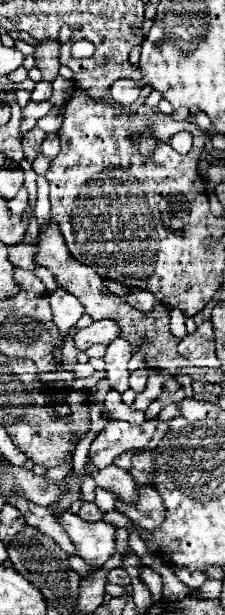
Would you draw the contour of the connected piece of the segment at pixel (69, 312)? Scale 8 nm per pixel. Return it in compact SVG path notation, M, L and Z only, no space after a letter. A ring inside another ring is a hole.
M57 287L55 291L49 293L49 301L51 301L51 309L53 309L53 321L57 323L61 335L65 337L67 331L79 321L79 317L83 315L83 307L79 303L79 299L75 299L73 295L69 295L65 289Z

